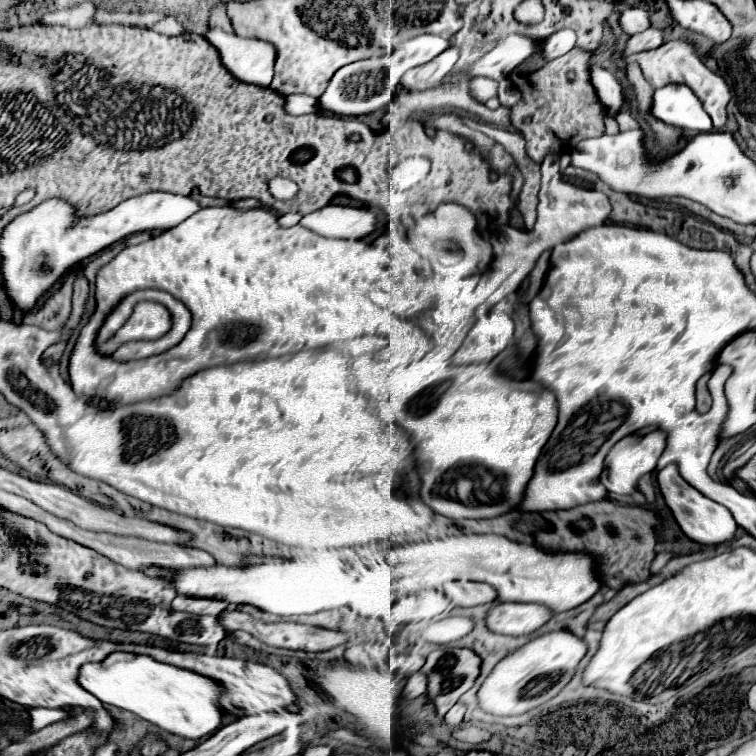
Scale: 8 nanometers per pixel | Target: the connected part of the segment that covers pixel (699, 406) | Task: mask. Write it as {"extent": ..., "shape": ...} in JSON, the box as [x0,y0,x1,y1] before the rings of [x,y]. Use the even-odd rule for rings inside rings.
{"extent":[696,374,712,414],"shape":[[[704,374],[698,384],[696,384],[696,410],[700,414],[704,414],[710,410],[710,404],[712,404],[712,398],[710,398],[710,392],[706,388],[706,382],[708,382],[710,374]]]}

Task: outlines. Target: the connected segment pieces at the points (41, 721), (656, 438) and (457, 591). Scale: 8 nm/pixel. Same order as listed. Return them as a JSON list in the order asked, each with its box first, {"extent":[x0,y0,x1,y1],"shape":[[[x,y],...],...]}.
[{"extent":[30,708,68,730],"shape":[[[34,708],[30,710],[30,718],[32,718],[32,730],[40,730],[46,724],[58,722],[62,718],[68,718],[68,714],[64,710],[50,710],[50,708]]]},{"extent":[600,430,666,494],"shape":[[[654,430],[646,436],[628,434],[620,442],[616,442],[604,460],[604,472],[600,478],[602,484],[606,486],[606,490],[614,492],[614,494],[632,494],[636,490],[638,480],[644,474],[656,470],[656,462],[664,450],[664,444],[666,444],[666,434],[660,430]]]},{"extent":[444,580,498,608],"shape":[[[464,580],[448,582],[444,584],[444,592],[456,606],[464,606],[464,608],[490,604],[498,600],[498,592],[490,584],[482,584],[482,582],[464,582]]]}]

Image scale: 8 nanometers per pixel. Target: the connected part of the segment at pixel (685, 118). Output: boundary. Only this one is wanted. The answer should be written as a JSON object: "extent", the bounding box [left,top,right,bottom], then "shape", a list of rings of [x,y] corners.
{"extent":[652,84,712,132],"shape":[[[666,84],[654,92],[652,114],[672,126],[710,132],[712,120],[686,84]]]}

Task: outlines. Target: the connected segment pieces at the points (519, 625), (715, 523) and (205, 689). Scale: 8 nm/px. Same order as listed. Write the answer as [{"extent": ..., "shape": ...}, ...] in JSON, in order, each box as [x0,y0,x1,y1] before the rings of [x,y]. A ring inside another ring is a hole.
[{"extent":[486,602,554,636],"shape":[[[500,602],[488,614],[486,624],[490,624],[490,628],[494,628],[498,634],[526,636],[544,626],[552,616],[554,612],[542,604]]]},{"extent":[658,464,738,544],"shape":[[[668,464],[666,468],[662,468],[658,472],[658,486],[660,486],[660,492],[662,492],[668,508],[672,510],[678,526],[690,540],[700,542],[700,544],[722,544],[722,542],[728,542],[734,538],[738,524],[736,524],[734,516],[730,514],[730,510],[726,510],[724,506],[718,506],[714,500],[706,498],[696,488],[692,488],[684,478],[680,478],[676,464]]]},{"extent":[78,652,224,740],"shape":[[[112,652],[102,662],[80,666],[78,684],[100,702],[138,714],[162,730],[182,738],[202,740],[222,726],[218,700],[224,694],[222,684],[186,668],[162,664],[150,656],[132,652]]]}]

